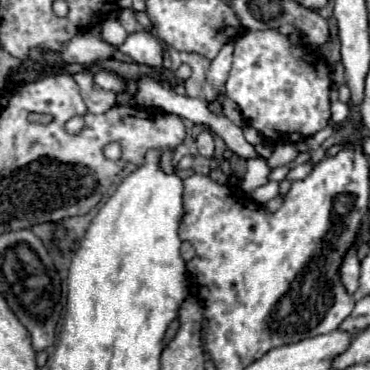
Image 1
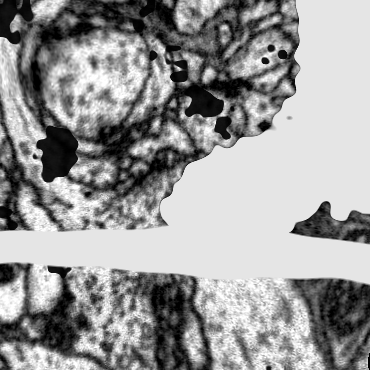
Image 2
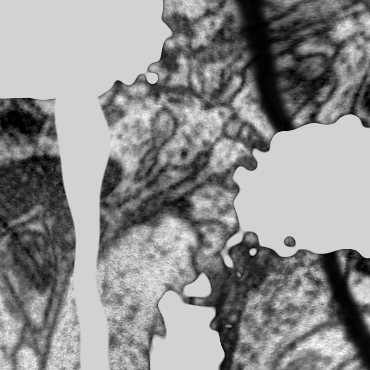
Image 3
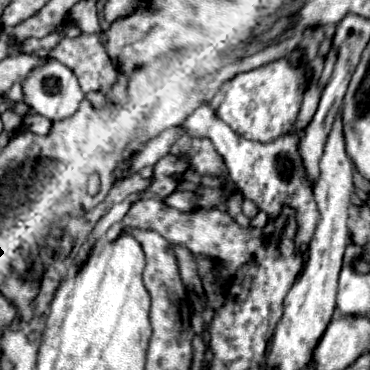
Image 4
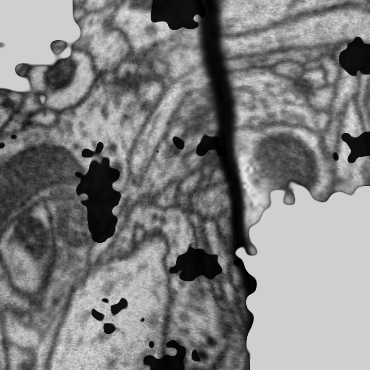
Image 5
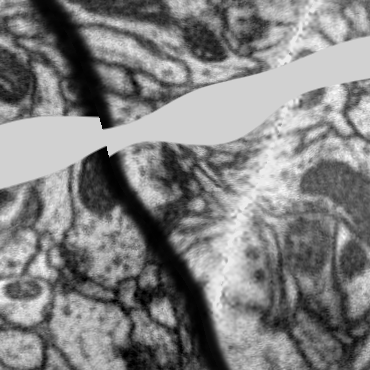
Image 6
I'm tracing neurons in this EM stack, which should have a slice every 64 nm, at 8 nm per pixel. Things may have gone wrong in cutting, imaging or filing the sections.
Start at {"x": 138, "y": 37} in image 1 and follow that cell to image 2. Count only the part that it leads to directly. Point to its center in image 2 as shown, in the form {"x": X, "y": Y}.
{"x": 225, "y": 32}

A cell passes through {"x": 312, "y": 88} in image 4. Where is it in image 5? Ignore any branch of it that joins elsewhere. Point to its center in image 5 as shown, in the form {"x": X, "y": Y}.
{"x": 320, "y": 98}

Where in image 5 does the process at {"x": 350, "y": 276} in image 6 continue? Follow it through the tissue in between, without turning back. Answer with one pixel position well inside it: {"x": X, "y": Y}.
{"x": 25, "y": 246}

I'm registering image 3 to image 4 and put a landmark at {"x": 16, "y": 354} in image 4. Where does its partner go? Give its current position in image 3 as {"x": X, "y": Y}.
{"x": 26, "y": 358}

